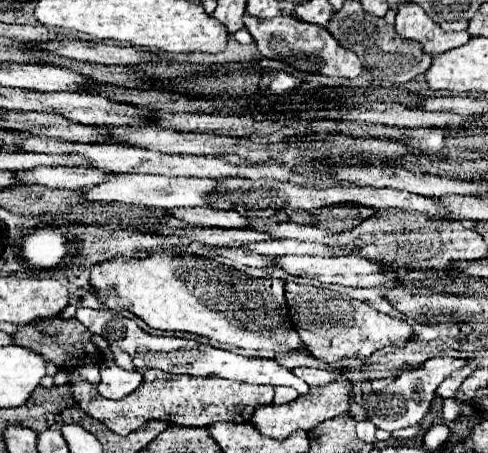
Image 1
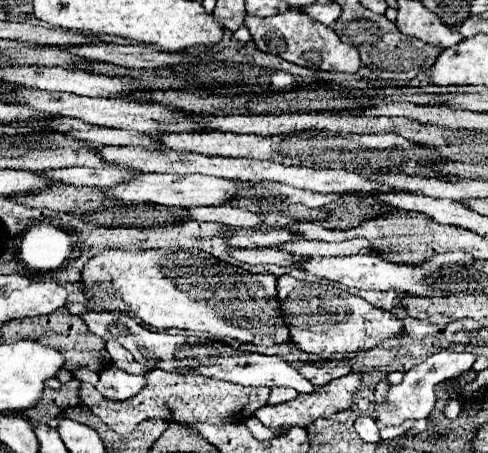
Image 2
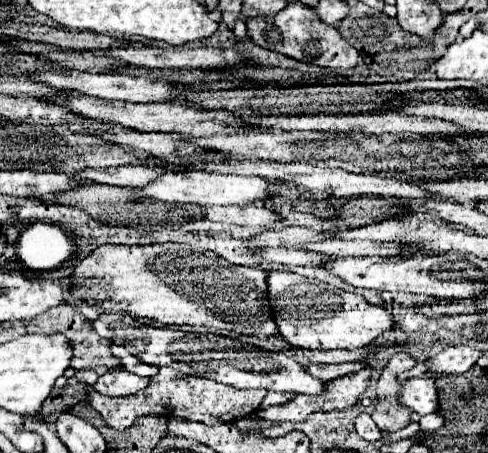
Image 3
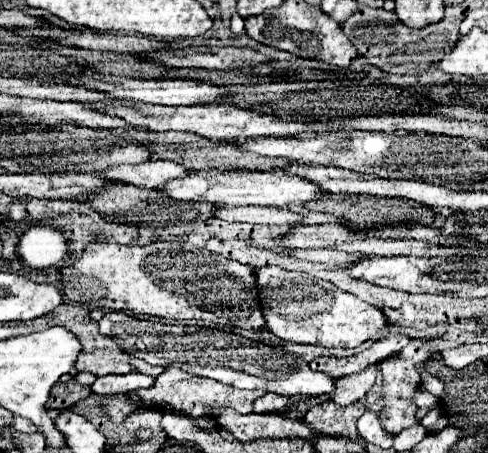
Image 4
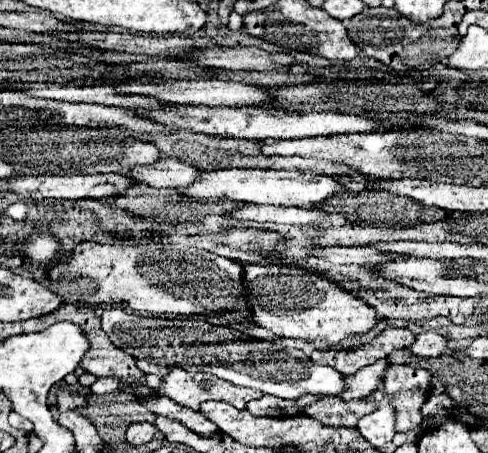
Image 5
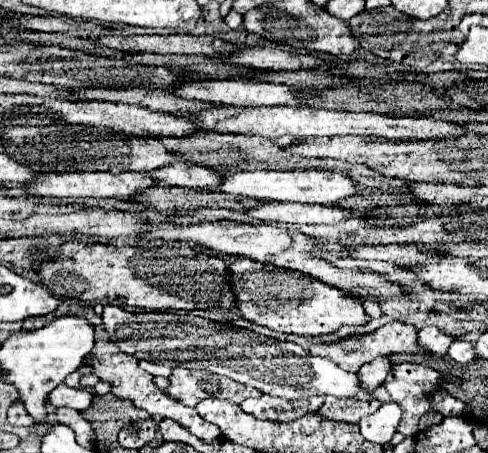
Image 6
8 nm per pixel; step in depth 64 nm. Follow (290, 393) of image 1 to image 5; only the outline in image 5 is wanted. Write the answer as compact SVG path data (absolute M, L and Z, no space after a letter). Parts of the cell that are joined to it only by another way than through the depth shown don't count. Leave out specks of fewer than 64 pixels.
M264 394L260 400L250 400L246 404L246 410L254 416L272 416L272 418L286 418L302 412L298 400L284 400L268 394Z

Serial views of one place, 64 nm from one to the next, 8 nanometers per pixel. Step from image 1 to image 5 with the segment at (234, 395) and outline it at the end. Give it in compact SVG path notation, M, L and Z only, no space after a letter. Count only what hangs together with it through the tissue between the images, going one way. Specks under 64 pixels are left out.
M180 366L170 368L170 374L164 376L164 382L156 392L192 410L196 410L204 400L224 400L236 408L244 408L248 400L262 396L252 388L218 380L206 372L188 372Z

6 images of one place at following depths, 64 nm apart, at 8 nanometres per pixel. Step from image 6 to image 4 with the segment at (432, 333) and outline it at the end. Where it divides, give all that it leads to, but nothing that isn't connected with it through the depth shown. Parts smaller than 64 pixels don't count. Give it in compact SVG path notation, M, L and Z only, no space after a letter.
M414 338L414 340L410 340L410 344L403 350L390 355L380 363L382 396L384 396L384 400L382 400L382 416L384 416L386 430L392 432L392 434L398 434L404 428L410 428L410 426L418 424L416 404L412 404L412 396L414 396L414 390L420 388L422 376L416 370L416 364L426 362L426 360L430 360L434 356L434 350L432 350L434 342L436 342L436 338Z

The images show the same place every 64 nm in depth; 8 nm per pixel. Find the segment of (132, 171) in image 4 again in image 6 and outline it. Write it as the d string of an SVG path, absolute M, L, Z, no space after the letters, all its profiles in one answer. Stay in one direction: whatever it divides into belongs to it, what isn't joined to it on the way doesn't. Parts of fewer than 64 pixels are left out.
M180 158L174 164L154 170L150 174L154 180L160 180L162 186L184 186L184 188L210 188L220 180L218 172L204 166L188 164Z

